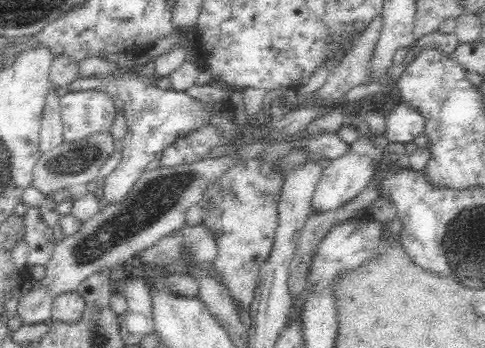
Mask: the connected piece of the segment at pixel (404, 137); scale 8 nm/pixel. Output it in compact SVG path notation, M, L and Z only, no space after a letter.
M400 102L385 116L385 126L388 142L412 142L424 133L426 119L420 110Z

